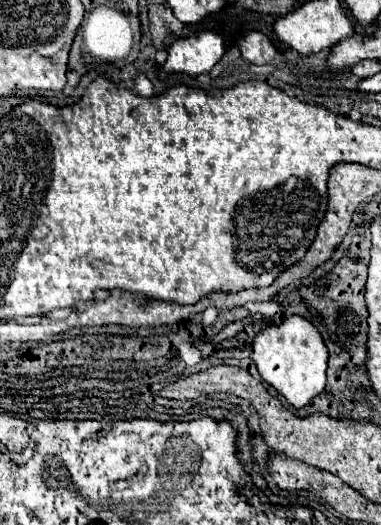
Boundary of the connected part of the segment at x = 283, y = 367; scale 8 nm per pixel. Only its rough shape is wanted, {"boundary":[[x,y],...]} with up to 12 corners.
{"boundary":[[298,314],[252,342],[262,380],[294,408],[324,390],[320,332]]}

